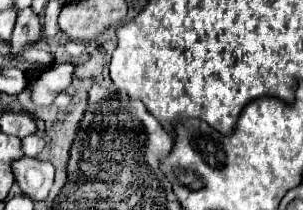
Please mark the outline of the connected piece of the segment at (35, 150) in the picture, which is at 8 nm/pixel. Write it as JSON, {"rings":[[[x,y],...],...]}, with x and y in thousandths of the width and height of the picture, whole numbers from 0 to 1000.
{"rings":[[[122,633],[89,643],[76,662],[76,719],[83,719],[89,748],[122,748],[149,700],[155,700],[155,671],[135,643],[122,643]]]}

